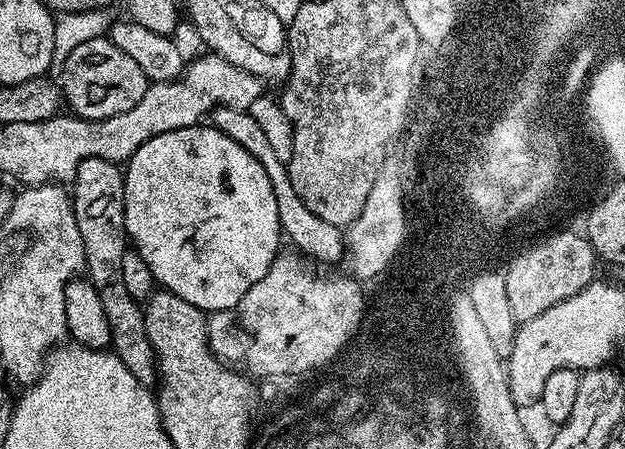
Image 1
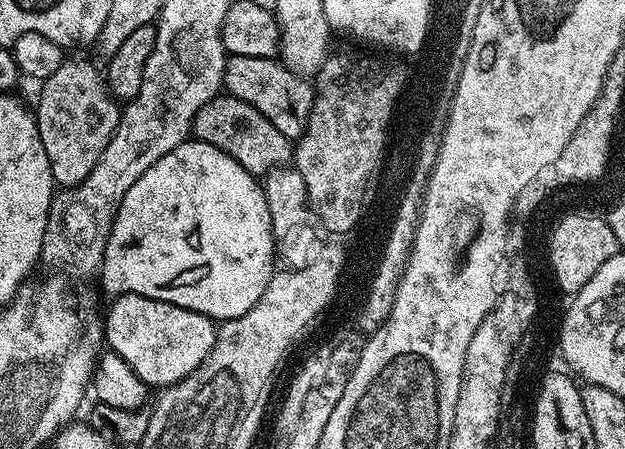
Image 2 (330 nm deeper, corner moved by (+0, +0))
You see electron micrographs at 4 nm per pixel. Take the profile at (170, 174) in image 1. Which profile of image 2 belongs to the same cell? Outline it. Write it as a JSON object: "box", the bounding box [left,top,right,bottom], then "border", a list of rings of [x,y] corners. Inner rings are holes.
{"box":[98,138,274,322],"border":[[[189,138],[183,140],[178,146],[174,146],[170,154],[158,158],[158,162],[154,162],[154,166],[150,166],[150,170],[146,170],[146,174],[142,174],[142,178],[138,178],[138,182],[134,182],[130,190],[126,190],[126,198],[122,198],[122,206],[112,223],[110,238],[106,242],[104,257],[98,269],[98,277],[100,276],[100,288],[108,295],[108,298],[138,294],[146,298],[170,302],[174,306],[182,306],[186,310],[209,316],[213,322],[223,322],[244,316],[246,310],[250,310],[254,302],[262,298],[266,286],[272,281],[274,275],[272,260],[274,264],[272,223],[261,181],[253,173],[247,172],[238,162],[234,162],[234,158],[230,158],[222,150],[201,140]]]}

